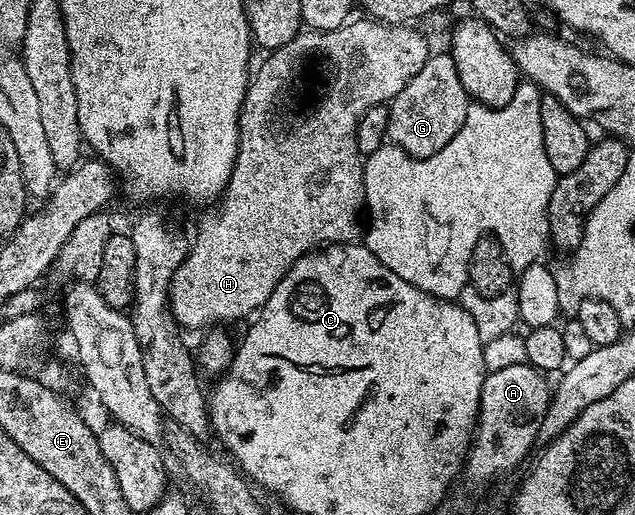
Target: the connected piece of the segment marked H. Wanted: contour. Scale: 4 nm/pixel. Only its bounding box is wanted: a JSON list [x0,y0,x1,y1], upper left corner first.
[169,16,431,330]

